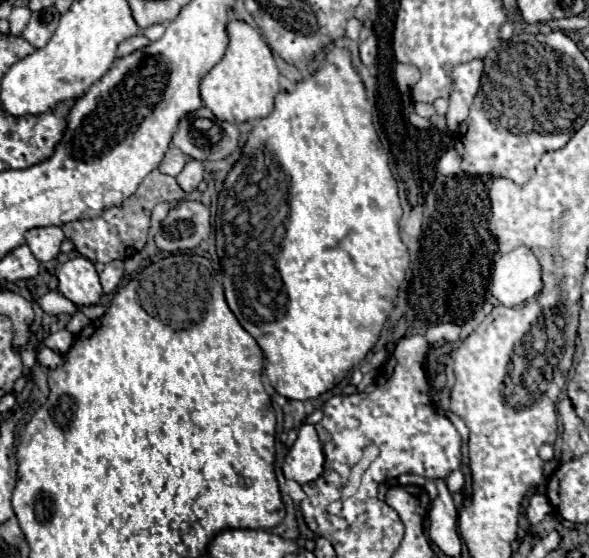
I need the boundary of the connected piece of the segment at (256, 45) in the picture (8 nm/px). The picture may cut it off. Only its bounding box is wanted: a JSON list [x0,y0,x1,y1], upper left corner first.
[200,21,280,123]

